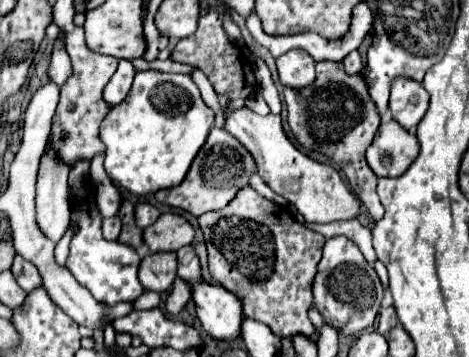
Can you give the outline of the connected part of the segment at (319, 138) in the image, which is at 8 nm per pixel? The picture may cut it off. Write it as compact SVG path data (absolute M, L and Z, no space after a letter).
M316 63L316 81L302 89L284 87L284 101L288 107L288 123L298 143L308 149L332 159L346 175L352 191L368 207L374 221L384 217L384 207L376 195L378 177L366 163L366 147L372 143L380 115L374 101L368 95L368 85L362 73L350 75L342 63Z

